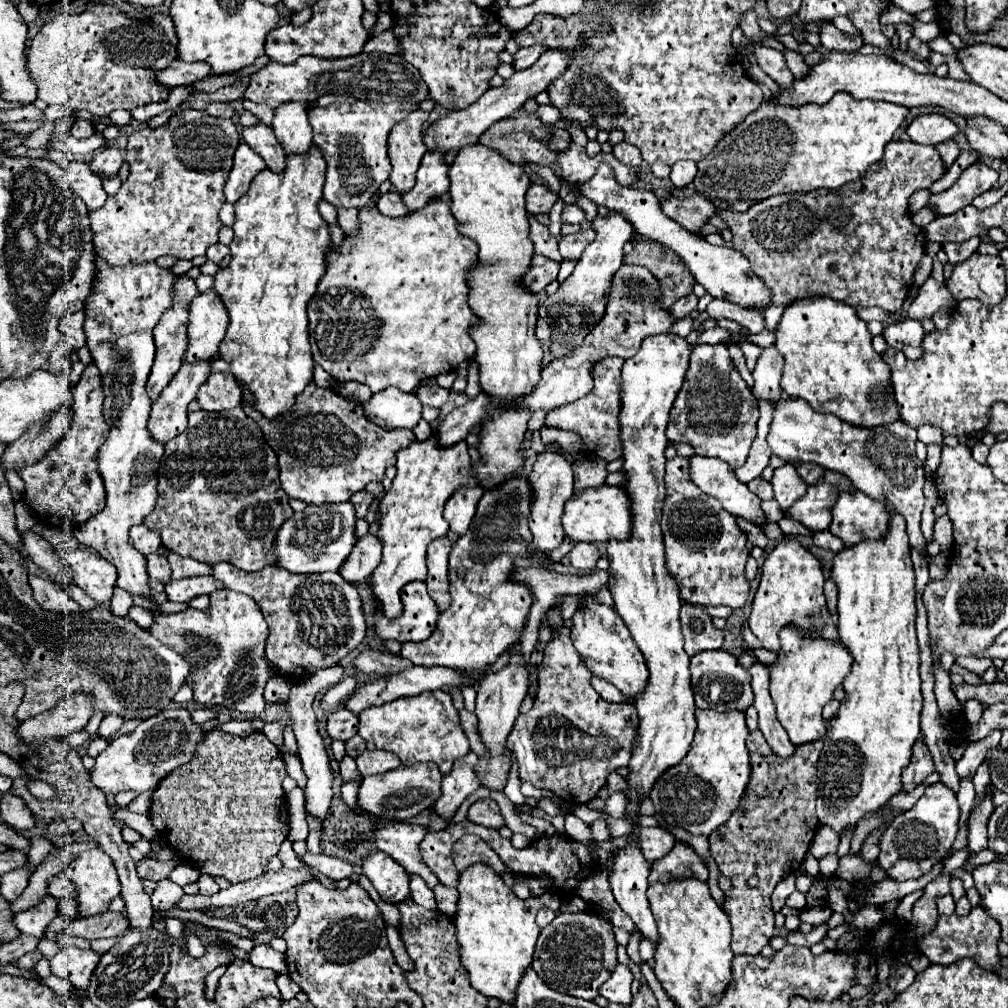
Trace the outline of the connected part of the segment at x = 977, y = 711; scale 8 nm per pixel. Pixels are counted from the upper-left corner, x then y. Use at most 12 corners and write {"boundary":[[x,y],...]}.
{"boundary":[[978,700],[964,704],[968,724],[976,724],[982,718],[982,704]]}

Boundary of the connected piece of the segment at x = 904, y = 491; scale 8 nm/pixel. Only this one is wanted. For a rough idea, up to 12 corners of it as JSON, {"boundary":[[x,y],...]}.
{"boundary":[[806,400],[776,402],[766,440],[792,464],[848,476],[920,530],[914,428],[856,428]]}

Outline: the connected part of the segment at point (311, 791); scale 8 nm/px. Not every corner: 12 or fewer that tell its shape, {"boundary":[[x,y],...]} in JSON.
{"boundary":[[342,666],[292,684],[284,704],[308,778],[306,814],[324,824],[332,802],[332,768],[316,694],[344,676]]}

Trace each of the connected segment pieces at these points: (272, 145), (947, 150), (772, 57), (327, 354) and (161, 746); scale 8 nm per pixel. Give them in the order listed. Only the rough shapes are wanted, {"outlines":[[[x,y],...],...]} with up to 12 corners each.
{"outlines":[[[258,120],[242,138],[274,172],[284,170],[286,152],[268,124]],[[954,140],[938,144],[946,168],[958,158],[960,148]],[[756,46],[758,66],[780,86],[794,84],[784,54]],[[450,198],[360,208],[308,304],[314,362],[412,392],[472,360]],[[166,708],[110,740],[90,778],[106,796],[156,788],[206,732]]]}

